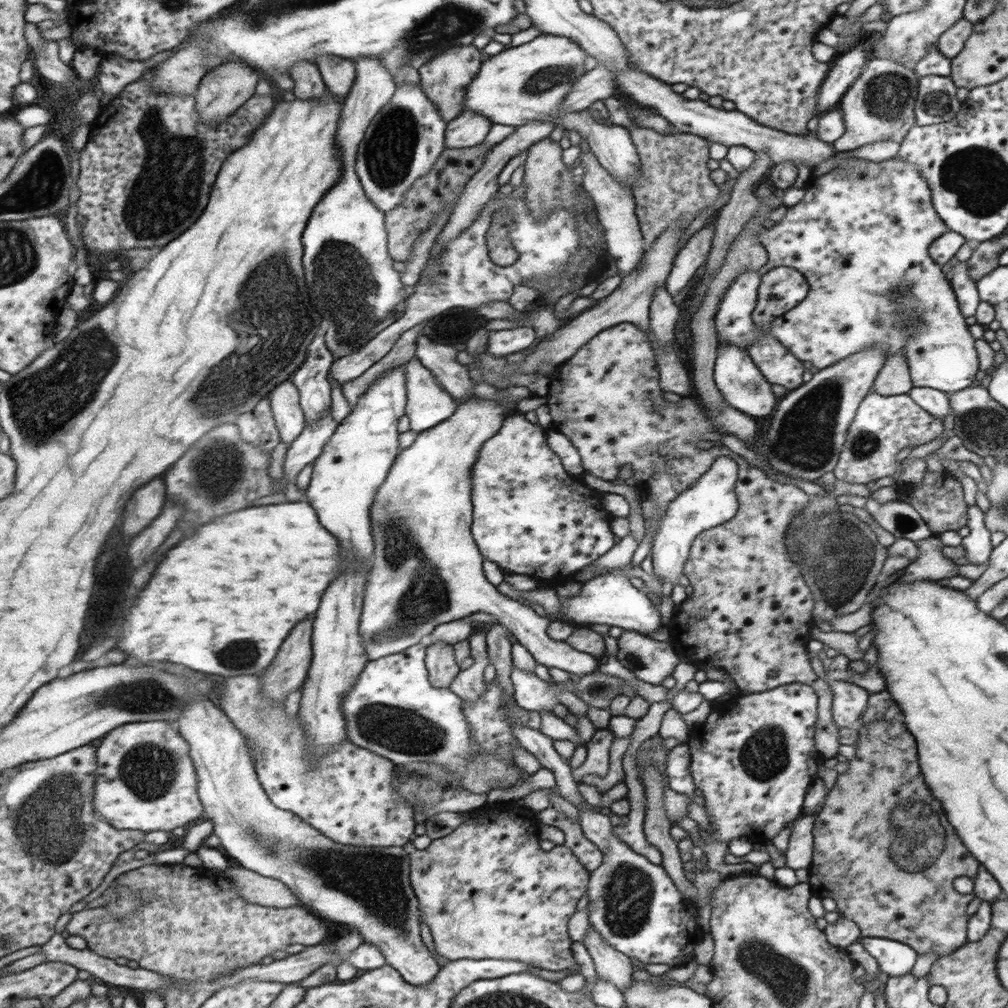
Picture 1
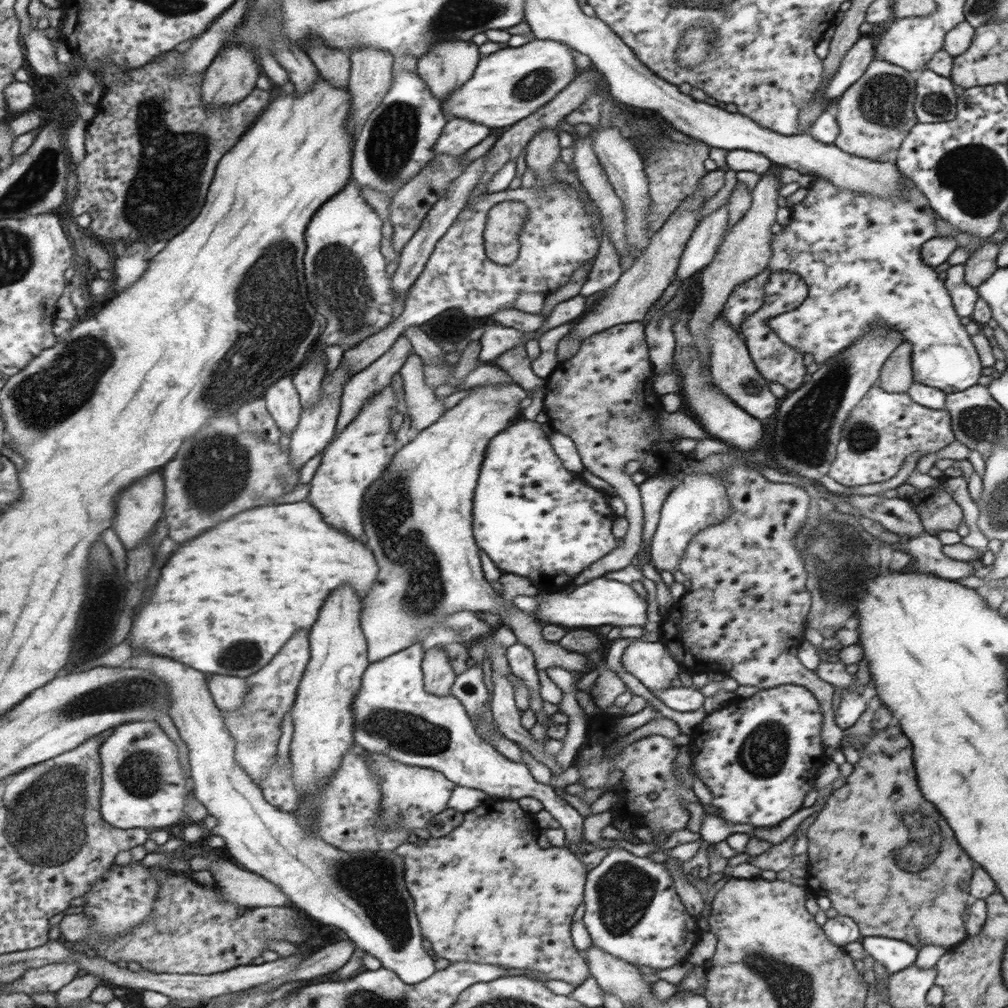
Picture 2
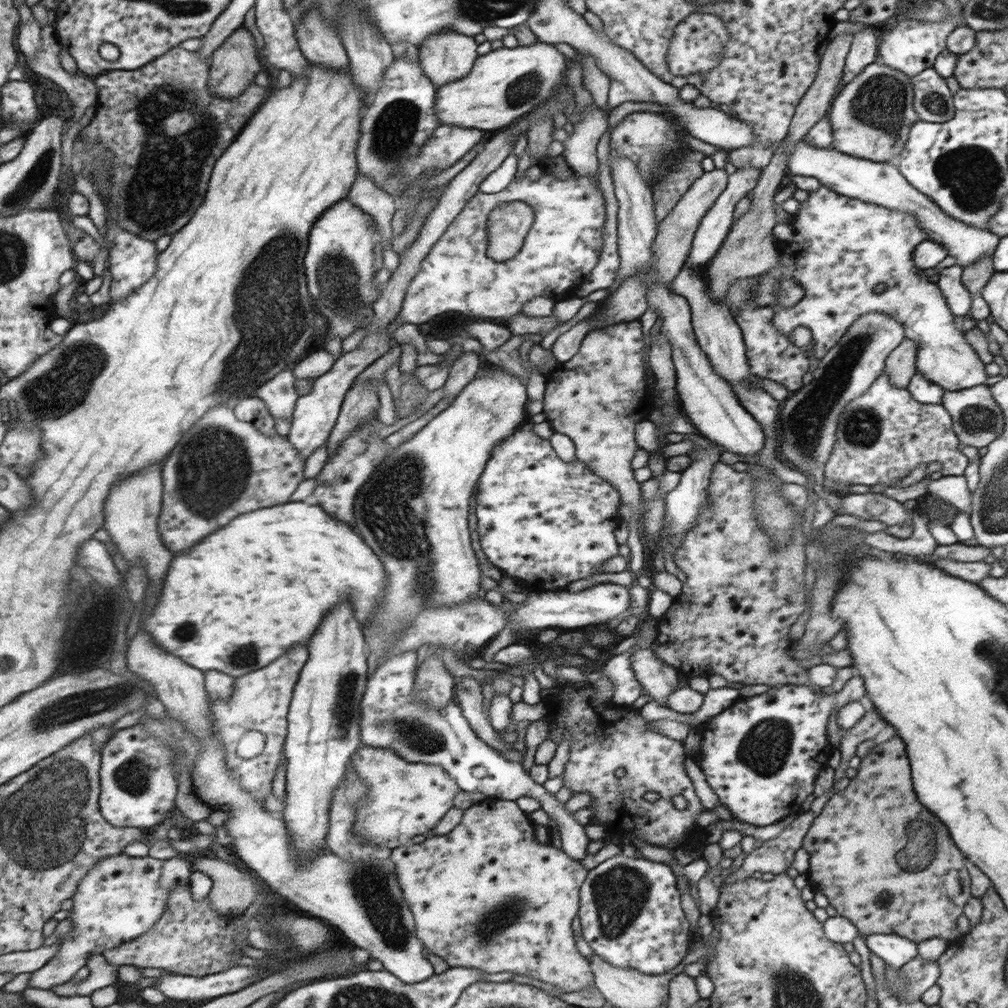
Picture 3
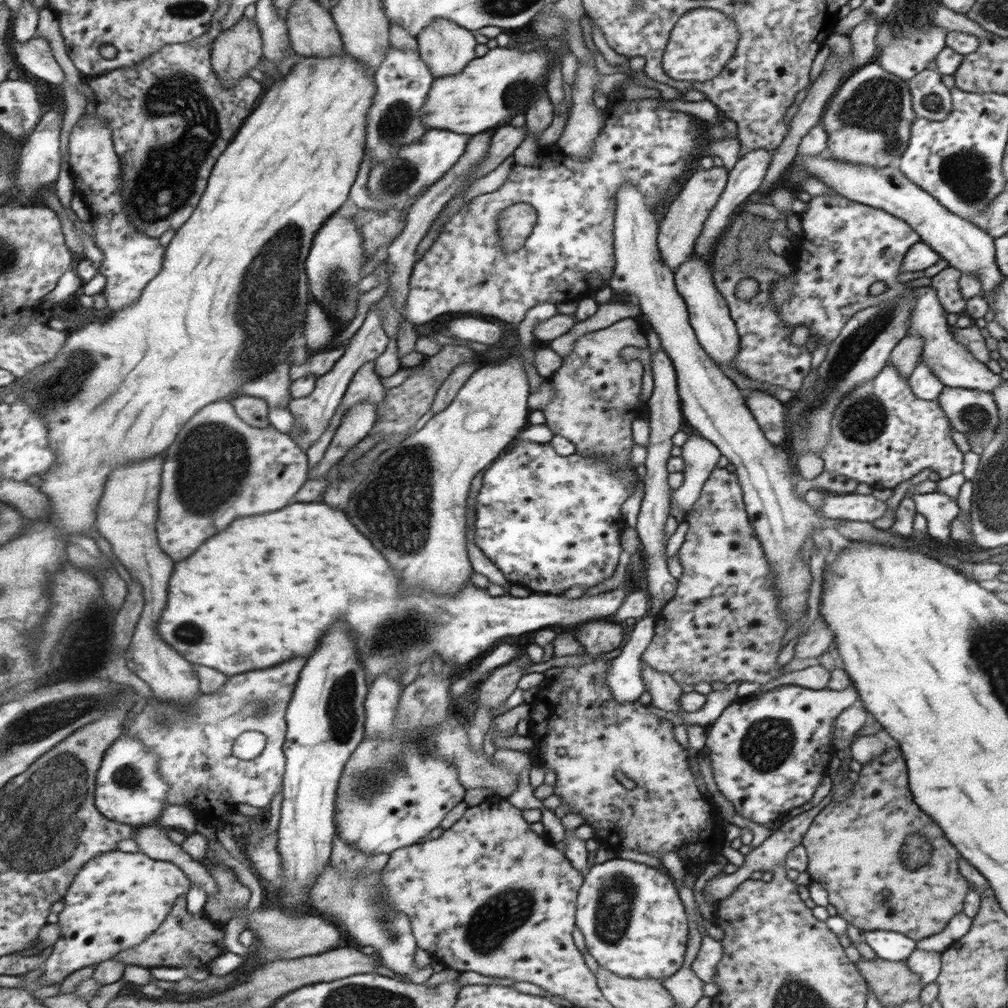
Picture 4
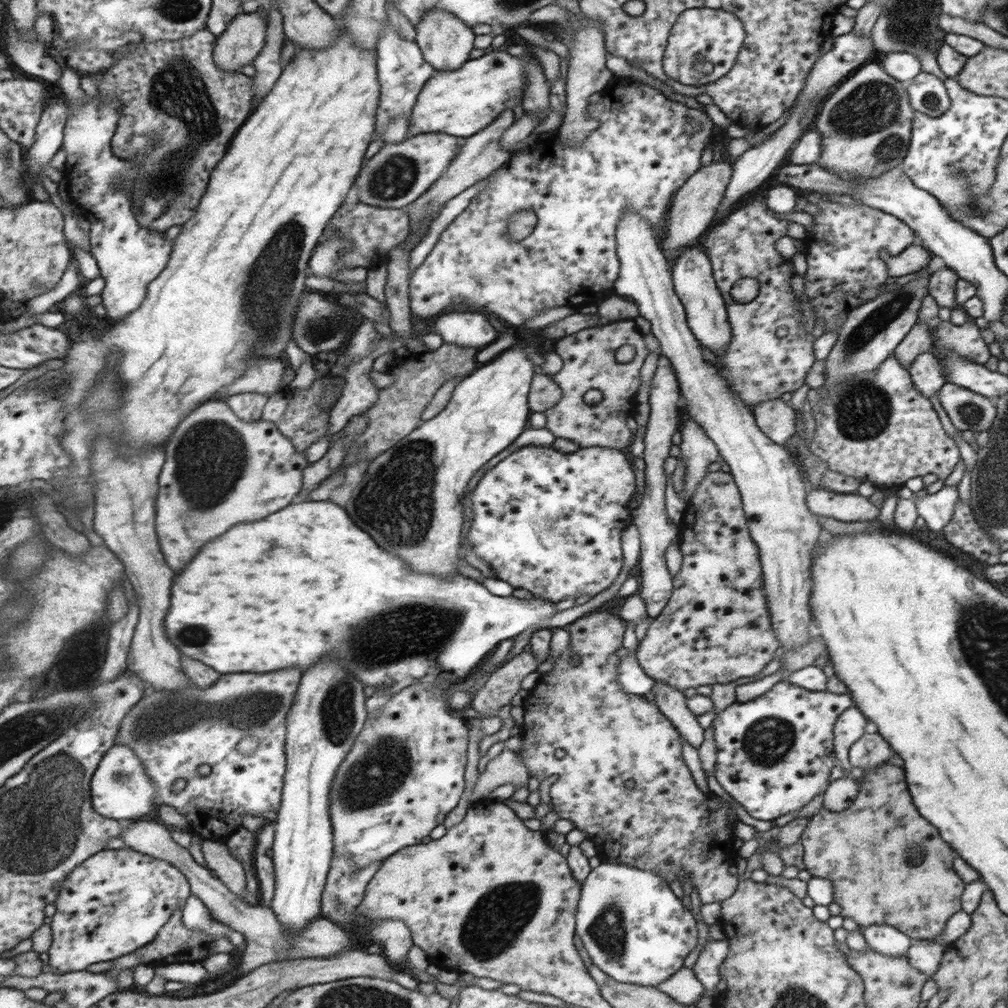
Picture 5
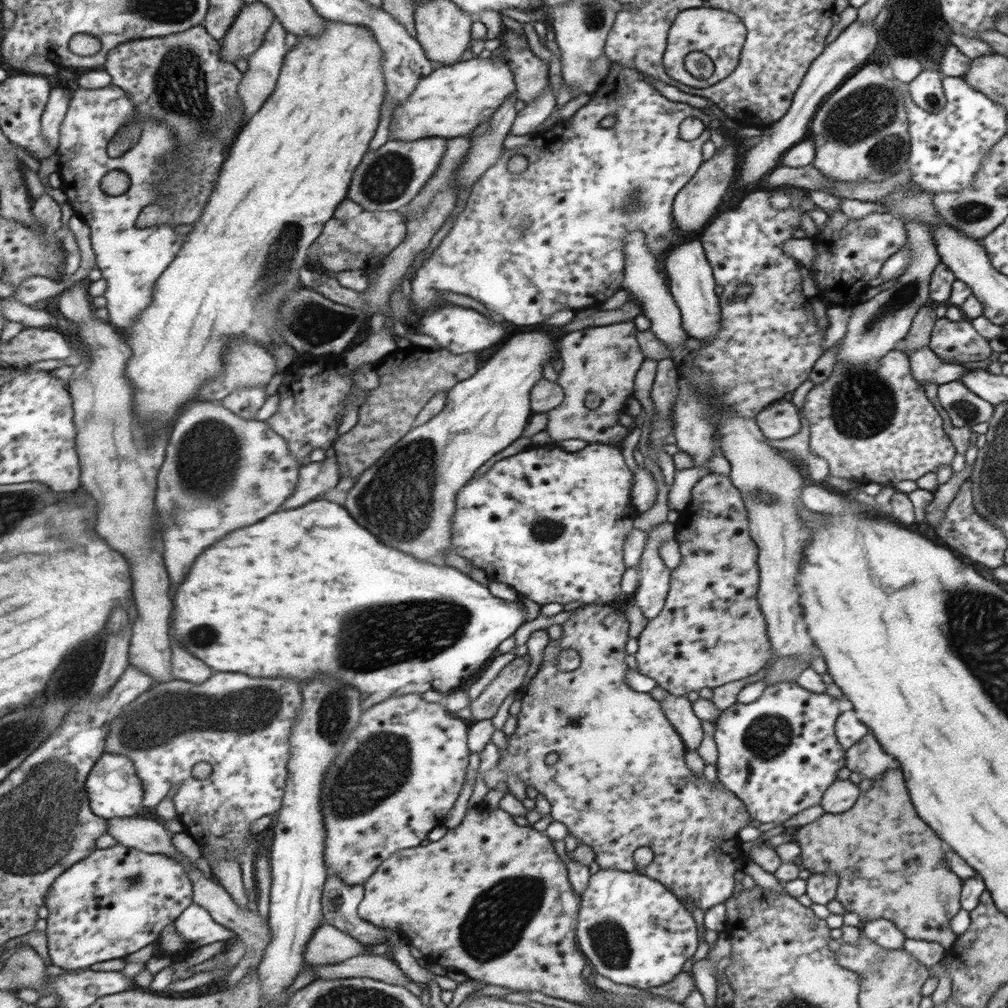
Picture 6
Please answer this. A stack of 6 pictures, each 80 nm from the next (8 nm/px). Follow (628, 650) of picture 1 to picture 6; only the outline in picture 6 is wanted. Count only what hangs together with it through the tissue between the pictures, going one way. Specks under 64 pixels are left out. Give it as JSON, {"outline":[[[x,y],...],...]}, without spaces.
{"outline":[[[671,694],[661,704],[668,720],[679,729],[679,735],[687,741],[689,750],[697,751],[703,741],[701,720],[694,714],[693,704],[687,696],[676,696]]]}

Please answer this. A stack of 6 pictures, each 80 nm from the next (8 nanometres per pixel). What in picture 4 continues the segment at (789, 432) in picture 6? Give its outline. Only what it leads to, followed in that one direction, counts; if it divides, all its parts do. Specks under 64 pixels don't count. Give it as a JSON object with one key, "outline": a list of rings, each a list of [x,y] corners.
{"outline":[[[748,390],[743,392],[751,412],[755,415],[755,419],[760,424],[767,439],[772,444],[782,446],[782,442],[786,438],[787,424],[784,424],[784,416],[787,416],[786,406],[780,400],[770,398],[770,395],[760,394],[760,391],[752,390],[750,394],[746,394]]]}

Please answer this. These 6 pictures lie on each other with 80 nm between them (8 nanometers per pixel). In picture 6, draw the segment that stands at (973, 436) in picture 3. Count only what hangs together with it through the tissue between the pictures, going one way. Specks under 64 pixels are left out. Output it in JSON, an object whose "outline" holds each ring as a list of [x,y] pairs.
{"outline":[[[953,381],[938,388],[938,400],[954,416],[957,427],[980,424],[992,418],[995,405],[972,393],[966,385]]]}

